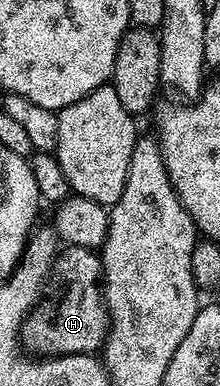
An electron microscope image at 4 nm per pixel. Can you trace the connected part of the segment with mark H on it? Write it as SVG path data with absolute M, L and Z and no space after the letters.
M67 244L59 247L53 271L62 272L70 285L55 304L39 303L22 319L20 343L27 353L47 355L90 354L99 347L104 336L104 305L102 303L102 262L93 248Z

